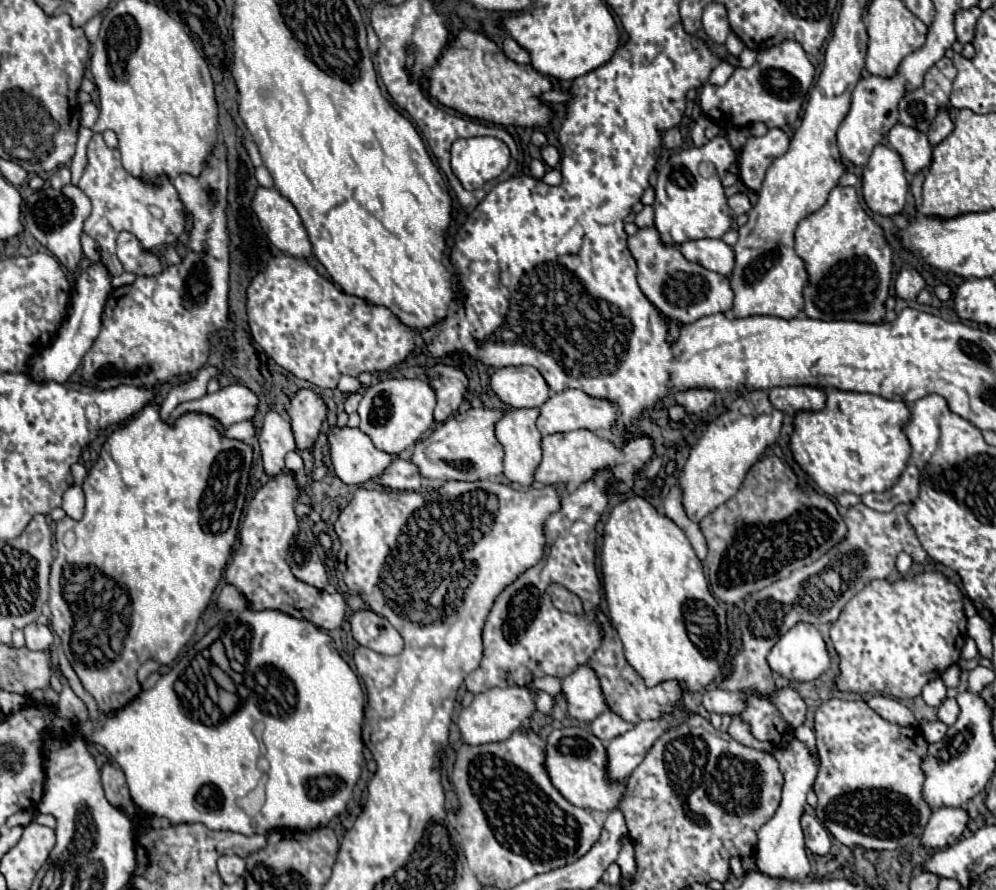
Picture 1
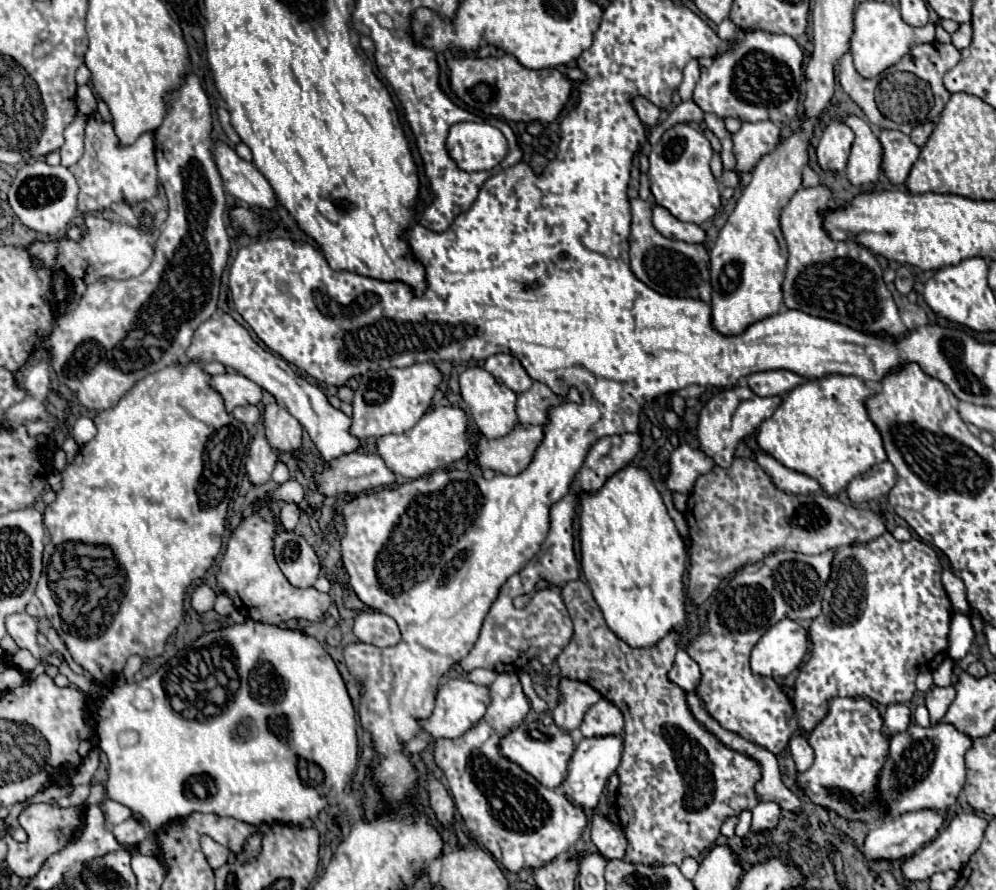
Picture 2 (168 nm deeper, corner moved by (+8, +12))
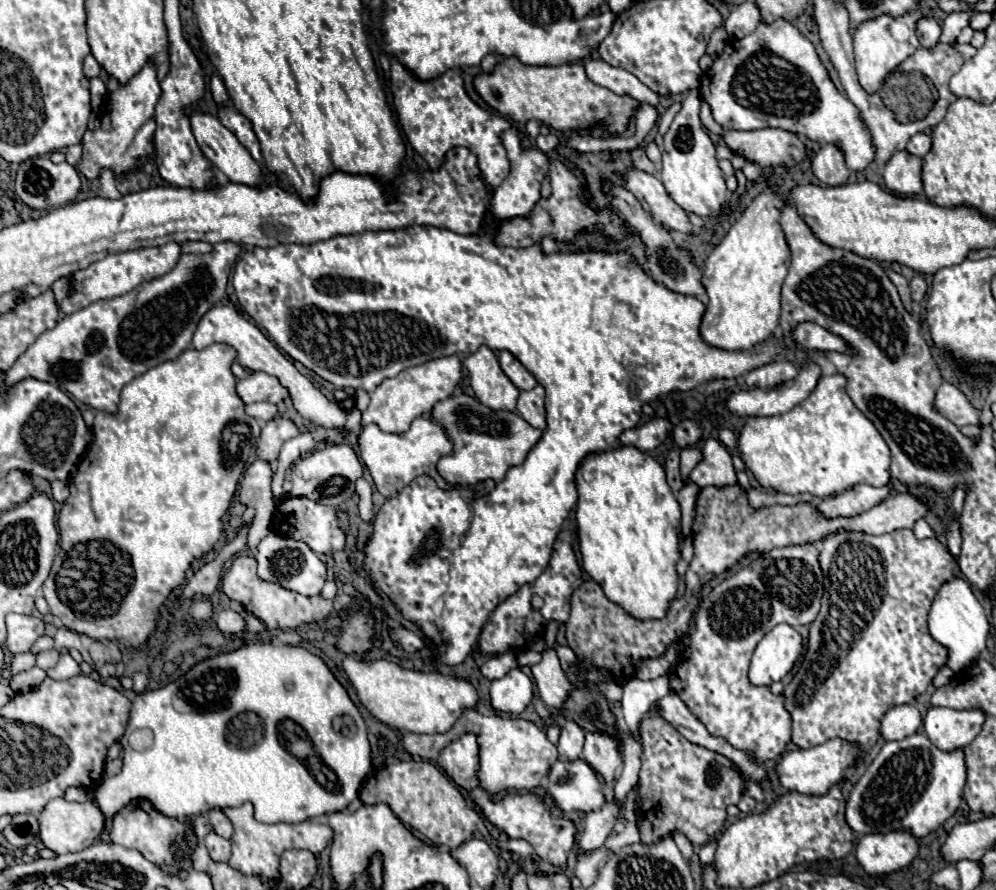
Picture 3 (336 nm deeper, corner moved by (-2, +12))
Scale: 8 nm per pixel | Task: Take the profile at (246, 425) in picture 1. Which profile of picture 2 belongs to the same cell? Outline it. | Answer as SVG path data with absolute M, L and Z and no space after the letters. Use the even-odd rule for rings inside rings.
M244 405L244 407L236 407L236 409L232 411L232 415L234 415L238 421L250 425L250 423L256 423L256 421L258 421L260 411L258 411L256 405Z

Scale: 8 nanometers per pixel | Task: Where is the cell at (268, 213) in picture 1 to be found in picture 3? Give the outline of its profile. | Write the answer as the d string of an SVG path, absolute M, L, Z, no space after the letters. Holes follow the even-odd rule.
M192 111L190 113L190 121L192 121L192 133L194 139L200 147L200 151L204 153L204 157L208 157L208 161L220 169L230 181L234 183L244 183L244 185L262 185L262 175L260 175L260 165L250 157L250 153L238 143L238 139L234 137L232 131L228 131L214 115L210 113L202 113L202 111Z

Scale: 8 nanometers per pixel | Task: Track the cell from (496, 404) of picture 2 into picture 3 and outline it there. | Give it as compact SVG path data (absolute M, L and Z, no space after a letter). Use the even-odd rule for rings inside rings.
M486 345L476 353L464 357L464 365L470 373L470 383L476 397L490 409L508 409L516 411L518 389L508 381L504 371L498 365L498 357Z

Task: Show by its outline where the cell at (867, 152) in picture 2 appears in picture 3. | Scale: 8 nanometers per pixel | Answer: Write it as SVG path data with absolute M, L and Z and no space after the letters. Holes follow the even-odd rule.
M762 21L748 37L728 39L724 51L716 57L714 65L702 75L700 95L712 107L714 119L724 129L752 131L778 127L804 135L820 145L834 143L844 153L846 165L852 171L862 171L874 159L874 145L870 141L870 133L860 119L858 109L834 87L814 45L790 21L772 21L772 25Z

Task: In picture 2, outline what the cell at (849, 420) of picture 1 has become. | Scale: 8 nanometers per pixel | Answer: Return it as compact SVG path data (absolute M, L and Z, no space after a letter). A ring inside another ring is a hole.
M830 375L824 379L810 379L804 385L796 387L784 395L784 399L782 399L780 407L774 411L774 415L760 425L756 441L766 453L776 457L788 469L800 471L800 473L816 479L828 495L844 491L846 485L854 477L858 477L858 473L866 473L866 469L870 469L870 465L886 461L886 451L882 449L882 437L880 437L878 429L874 429L874 423L870 421L870 417L866 413L866 401L870 397L874 397L874 393L876 391L858 377Z

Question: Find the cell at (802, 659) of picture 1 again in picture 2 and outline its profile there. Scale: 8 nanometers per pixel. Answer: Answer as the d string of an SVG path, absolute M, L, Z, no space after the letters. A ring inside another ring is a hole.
M782 619L770 627L750 655L750 667L756 675L786 677L798 669L804 655L808 653L806 629L792 621Z

